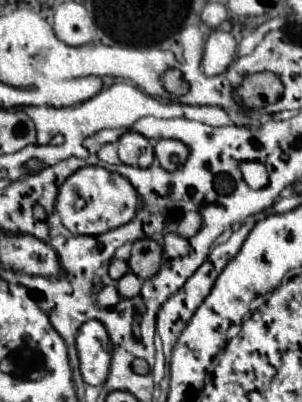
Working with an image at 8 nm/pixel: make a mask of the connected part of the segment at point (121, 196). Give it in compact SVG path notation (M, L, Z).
M83 167L75 171L71 177L65 179L65 183L59 187L55 211L59 213L63 225L73 235L103 235L111 229L117 229L125 223L129 223L139 207L139 199L135 189L129 185L127 179L123 179L119 173L111 173L103 167Z

